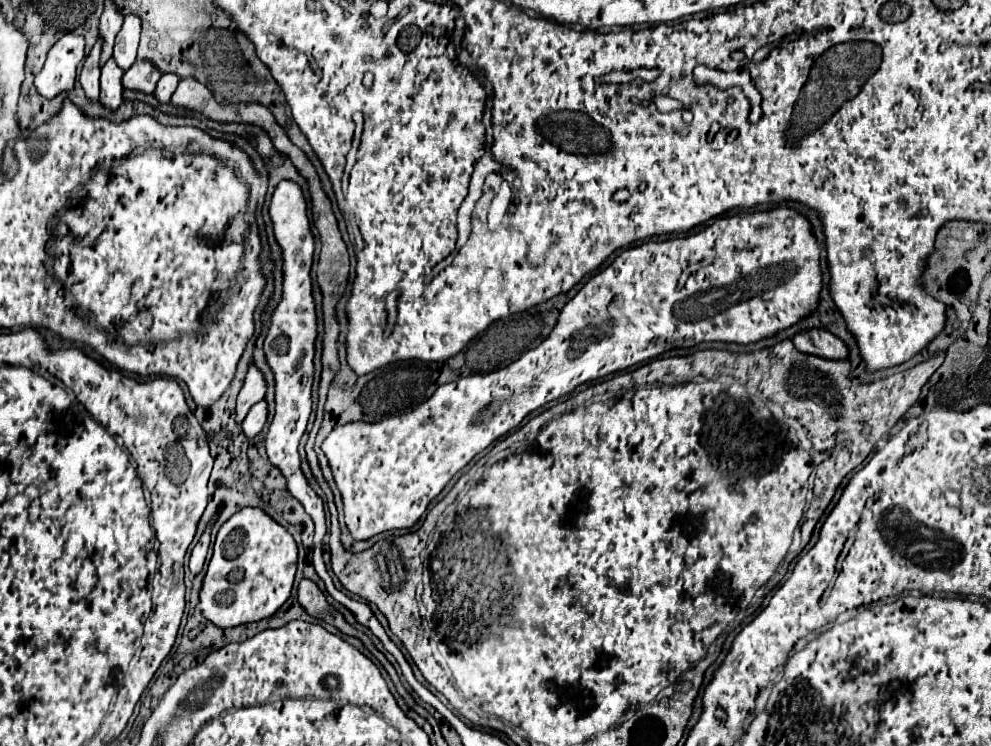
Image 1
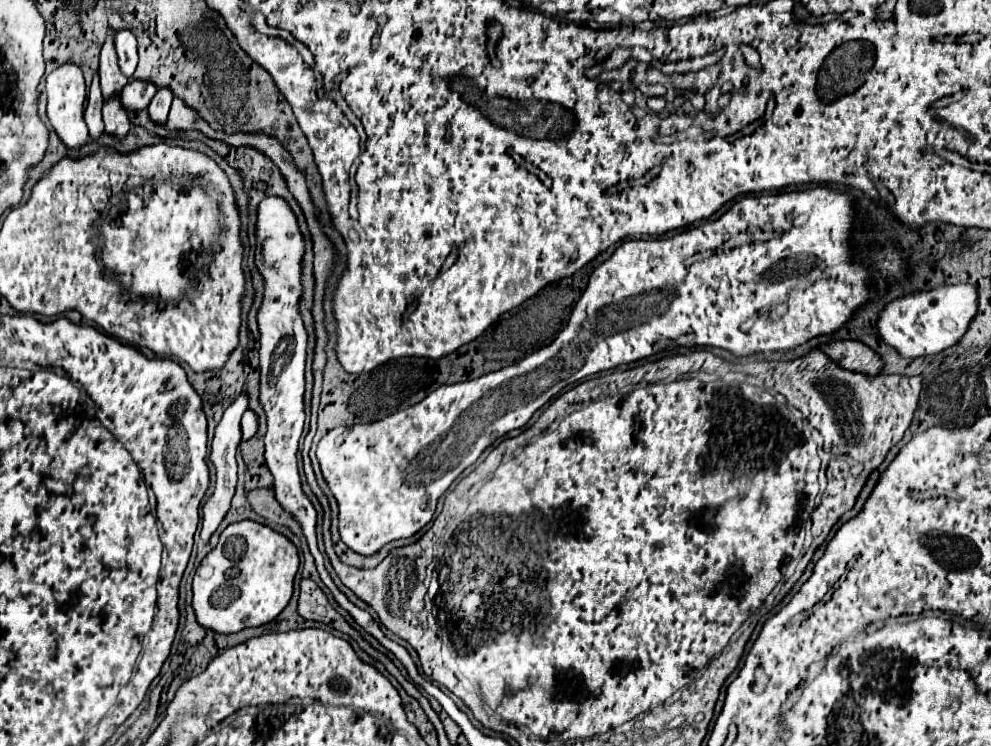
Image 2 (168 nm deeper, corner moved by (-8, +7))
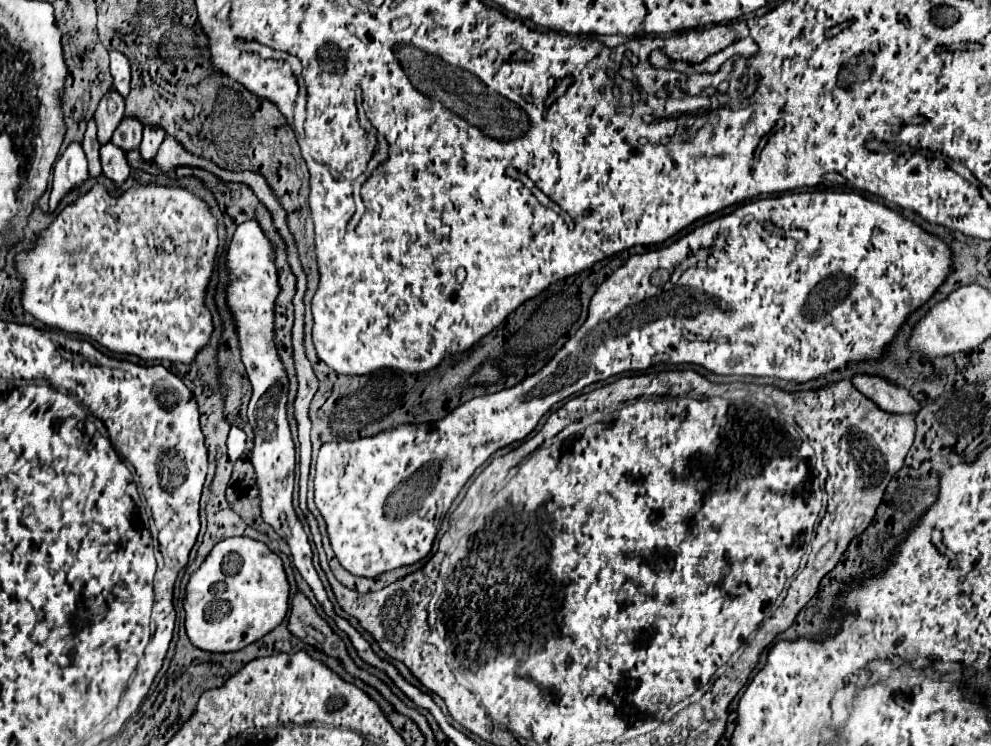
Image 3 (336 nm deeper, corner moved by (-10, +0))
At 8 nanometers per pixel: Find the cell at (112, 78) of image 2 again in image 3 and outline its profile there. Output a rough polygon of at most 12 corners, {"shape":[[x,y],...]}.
{"shape":[[113,88],[95,112],[101,144],[125,114],[125,98]]}

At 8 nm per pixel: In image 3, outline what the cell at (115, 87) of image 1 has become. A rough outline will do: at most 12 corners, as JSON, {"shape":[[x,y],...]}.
{"shape":[[113,142],[101,146],[103,174],[123,184],[127,154]]}

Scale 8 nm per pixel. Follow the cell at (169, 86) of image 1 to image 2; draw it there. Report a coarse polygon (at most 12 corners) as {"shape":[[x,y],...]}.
{"shape":[[159,89],[147,107],[149,119],[157,125],[167,123],[173,95]]}

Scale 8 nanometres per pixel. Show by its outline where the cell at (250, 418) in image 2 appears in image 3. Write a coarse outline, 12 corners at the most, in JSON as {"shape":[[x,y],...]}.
{"shape":[[231,426],[227,450],[233,462],[241,458],[247,434],[239,426]]}

